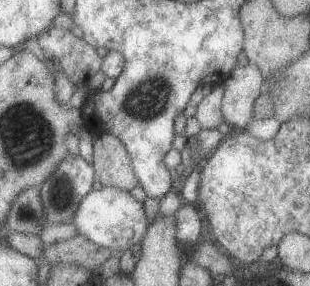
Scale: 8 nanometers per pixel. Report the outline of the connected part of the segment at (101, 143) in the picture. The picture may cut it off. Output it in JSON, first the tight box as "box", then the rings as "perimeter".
{"box":[94,133,141,191],"perimeter":[[[105,133],[94,140],[95,165],[104,186],[133,191],[141,181],[125,143],[114,134]]]}

